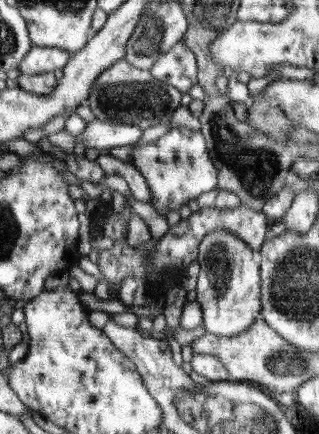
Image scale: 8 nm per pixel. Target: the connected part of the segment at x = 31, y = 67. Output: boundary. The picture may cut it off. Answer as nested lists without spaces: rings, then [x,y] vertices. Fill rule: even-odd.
[[[34,47],[20,63],[18,71],[26,76],[49,74],[64,68],[70,57],[68,51],[58,47]]]

